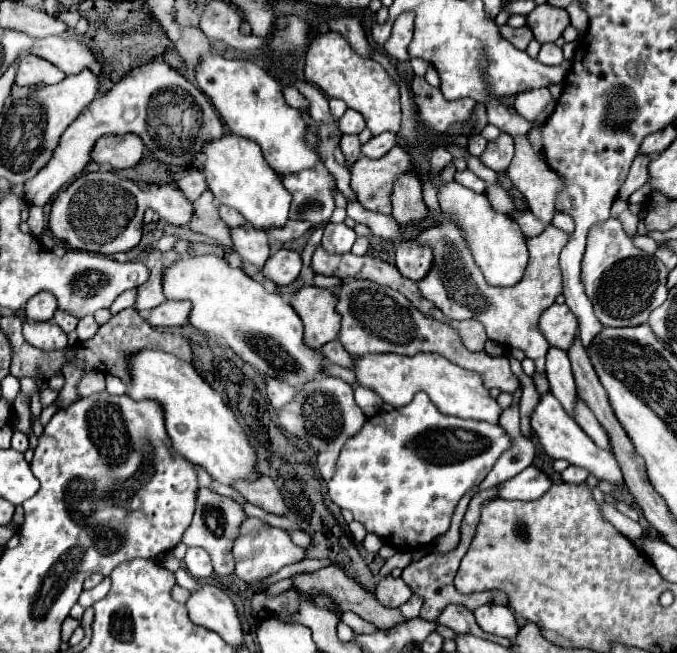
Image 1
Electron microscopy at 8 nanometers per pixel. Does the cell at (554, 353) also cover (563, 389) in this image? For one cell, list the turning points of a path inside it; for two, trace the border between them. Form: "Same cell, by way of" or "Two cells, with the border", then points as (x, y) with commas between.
Same cell, by way of (564, 368), (556, 383)

